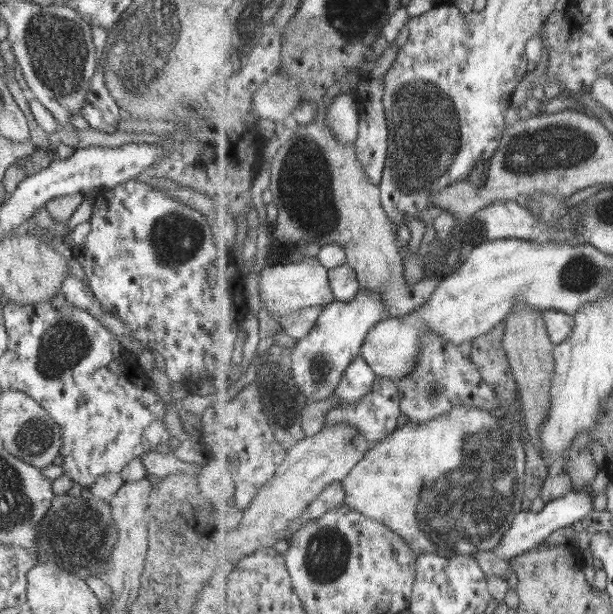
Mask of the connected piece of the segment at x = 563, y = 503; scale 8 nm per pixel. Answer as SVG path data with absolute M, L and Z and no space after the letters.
M575 491L549 502L542 512L523 510L515 520L514 527L503 538L503 542L497 549L498 553L503 555L504 559L513 557L513 560L515 557L541 546L549 535L553 535L554 531L573 526L574 523L585 519L587 515L593 516L595 511L594 496L593 493Z

